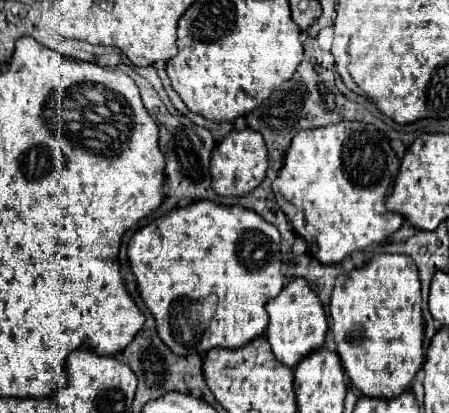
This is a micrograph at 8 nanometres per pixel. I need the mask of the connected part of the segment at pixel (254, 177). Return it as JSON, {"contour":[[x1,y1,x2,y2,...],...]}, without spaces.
{"contour":[[254,129,244,131,230,131,212,151,210,161,210,175,212,175,212,187,218,195,246,195,252,189,256,189,268,169,268,149,262,139,262,135]]}

